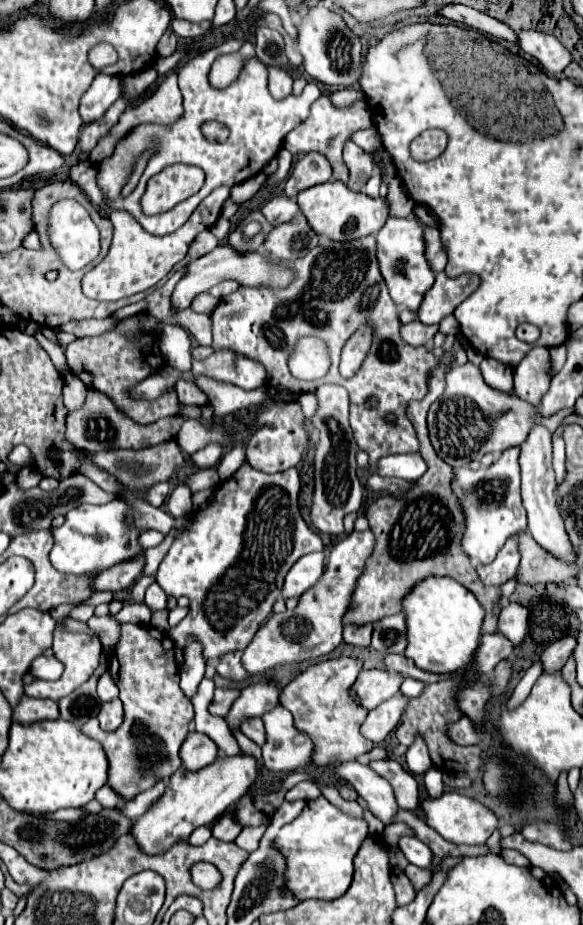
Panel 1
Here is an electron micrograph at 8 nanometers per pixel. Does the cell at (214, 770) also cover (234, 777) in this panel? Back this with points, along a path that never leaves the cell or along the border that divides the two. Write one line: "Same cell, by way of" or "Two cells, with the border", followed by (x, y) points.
Same cell, by way of (221, 782)

